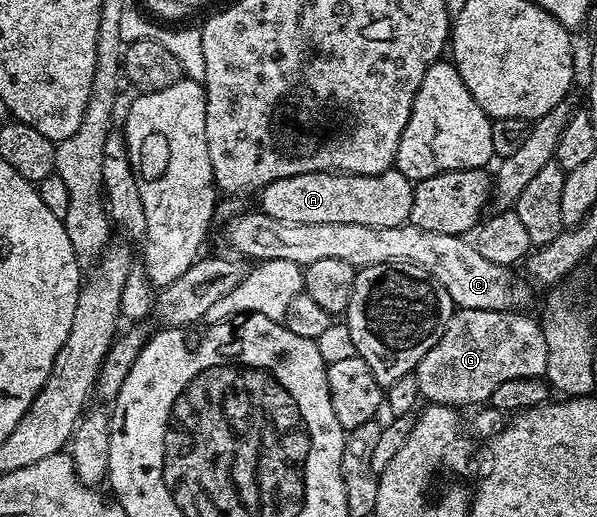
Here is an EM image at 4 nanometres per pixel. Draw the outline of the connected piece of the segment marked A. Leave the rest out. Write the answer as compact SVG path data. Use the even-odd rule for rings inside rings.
M397 168L379 174L344 174L336 170L325 170L272 180L260 191L260 209L276 220L289 220L292 224L372 224L376 228L392 228L409 223L413 195L414 188L410 179L405 178Z

